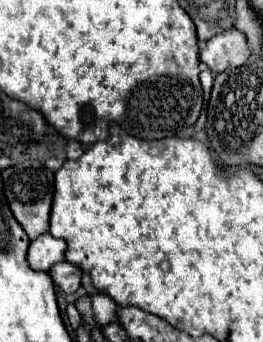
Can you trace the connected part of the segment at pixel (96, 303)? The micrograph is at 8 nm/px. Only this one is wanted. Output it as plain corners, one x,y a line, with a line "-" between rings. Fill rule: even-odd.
93,294
91,306
93,306
93,318
95,318
97,326
107,326
117,320
117,314
115,314
117,304
107,294

